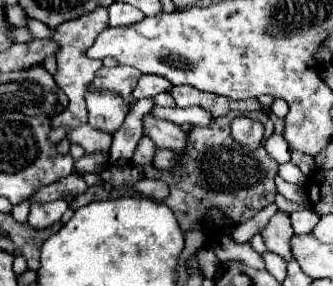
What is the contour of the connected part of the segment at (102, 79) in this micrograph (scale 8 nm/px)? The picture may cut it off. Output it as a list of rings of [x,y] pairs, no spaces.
[[[117,65],[117,67],[101,67],[93,79],[93,87],[97,89],[111,89],[121,93],[129,103],[131,99],[131,91],[137,85],[141,73],[137,75],[137,69],[127,67],[127,65]]]

